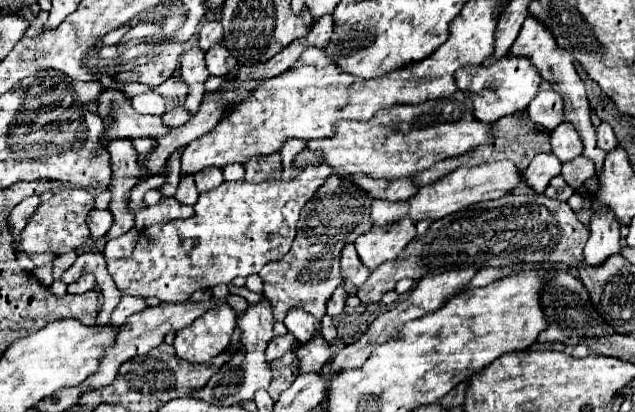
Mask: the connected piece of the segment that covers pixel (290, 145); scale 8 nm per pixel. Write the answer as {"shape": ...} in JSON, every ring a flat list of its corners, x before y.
{"shape":[[286,139,286,143,282,145,282,151,280,151,280,157,282,157,282,165,284,165,284,179,294,179,296,171,292,169,292,161,294,161,294,155,298,151,302,151,306,147,306,141,302,139]]}

